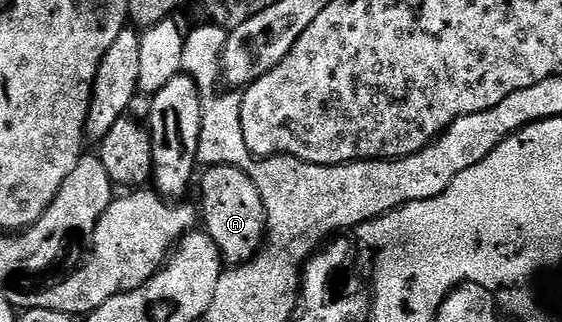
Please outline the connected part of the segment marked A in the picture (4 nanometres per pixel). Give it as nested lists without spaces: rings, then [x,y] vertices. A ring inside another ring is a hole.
[[[209,166],[202,171],[197,190],[198,186],[203,193],[202,225],[222,252],[224,263],[234,268],[251,261],[263,249],[267,232],[267,213],[261,192],[257,192],[257,184],[253,184],[246,172],[236,166]]]

